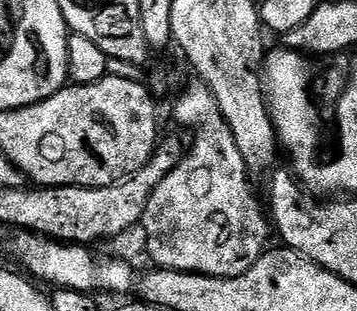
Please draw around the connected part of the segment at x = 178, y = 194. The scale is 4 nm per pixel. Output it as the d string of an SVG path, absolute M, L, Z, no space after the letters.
M194 83L186 91L185 97L178 99L173 117L182 125L182 130L194 129L197 134L193 137L193 145L191 141L185 156L181 158L179 167L175 167L175 171L171 171L171 175L167 175L167 179L155 187L155 195L151 195L147 203L143 222L145 249L153 260L152 264L163 269L202 273L212 277L241 277L270 248L270 218L263 205L261 210L249 186L251 178L245 169L243 155L239 155L239 147L235 147L235 139L221 117L215 95L211 95L208 87Z

